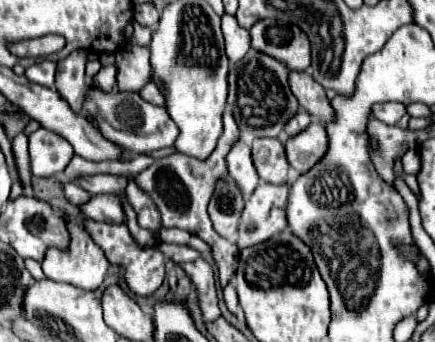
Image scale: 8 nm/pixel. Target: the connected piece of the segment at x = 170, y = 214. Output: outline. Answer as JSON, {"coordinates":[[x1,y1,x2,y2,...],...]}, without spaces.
{"coordinates":[[226,110,226,114,223,114,223,129,223,134,218,140,218,148,212,152,212,156,206,162,200,162,200,160,190,158,190,156,174,152,162,160,156,160,154,164,150,164,146,170,142,170,136,176,138,186,144,188,152,196,152,200,156,202,156,206,162,214,162,226,164,228,188,230,188,232,196,234,198,238,202,238,212,248,212,258,218,267,222,289,226,288,226,284,232,280,237,269,238,250,232,242,228,242,226,238,216,234,216,230,212,228,212,222,208,218,206,208,208,208,210,196,214,194,214,184,218,184,218,180,222,180,222,176,228,176,226,152,232,148,232,144,240,135,238,125,234,116,230,114,230,110]]}

